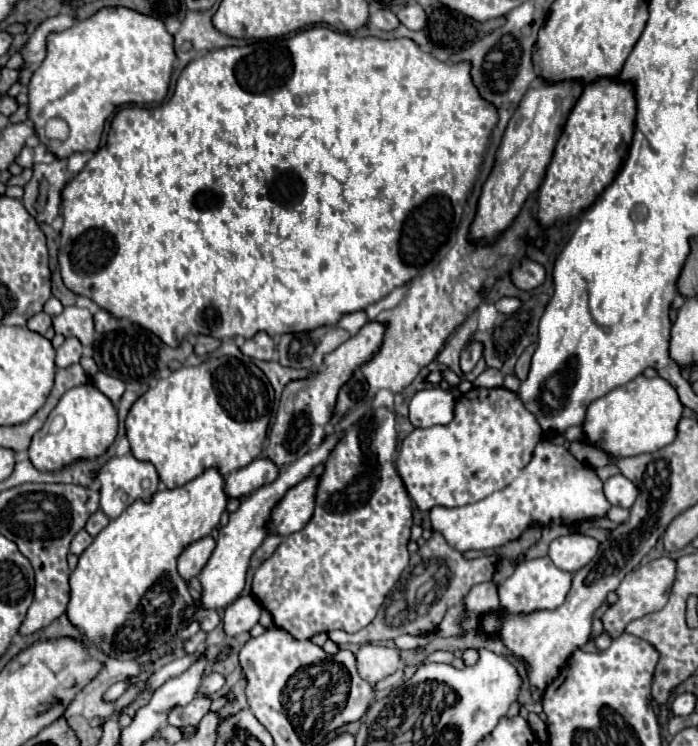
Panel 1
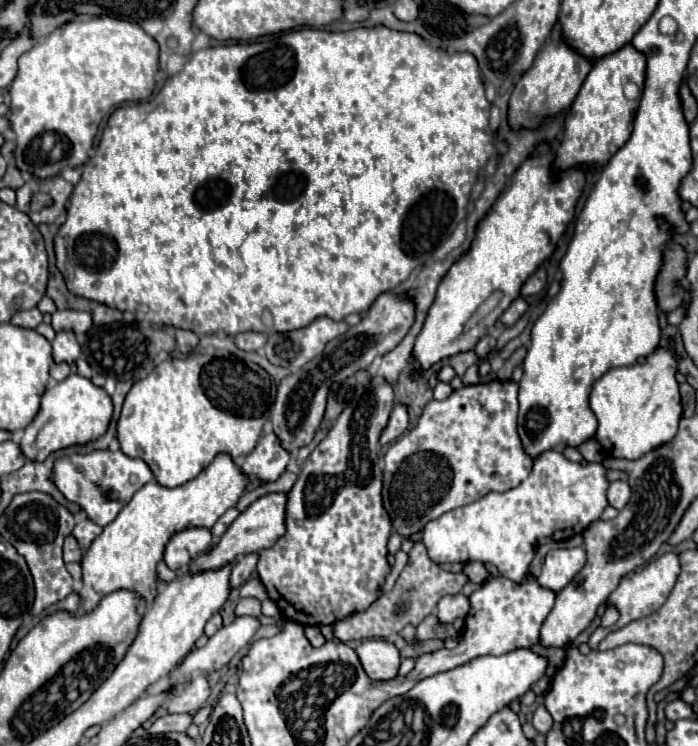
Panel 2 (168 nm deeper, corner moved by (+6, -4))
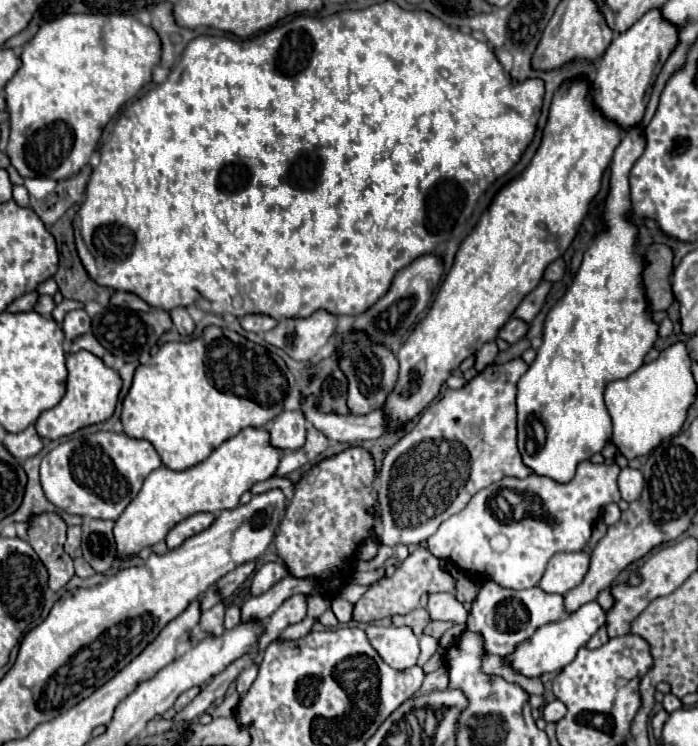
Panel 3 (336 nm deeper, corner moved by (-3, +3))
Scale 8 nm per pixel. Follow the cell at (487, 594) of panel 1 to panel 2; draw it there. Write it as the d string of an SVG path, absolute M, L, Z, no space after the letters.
M462 593L446 595L436 605L436 617L444 625L444 623L452 623L456 617L466 617L468 609L470 609L470 603L468 603L468 599Z

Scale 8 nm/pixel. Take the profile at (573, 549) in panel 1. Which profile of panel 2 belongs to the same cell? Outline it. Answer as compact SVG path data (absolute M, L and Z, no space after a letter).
M582 547L552 549L544 559L542 571L536 577L536 581L540 587L558 593L574 579L574 575L584 567L584 563L586 551Z

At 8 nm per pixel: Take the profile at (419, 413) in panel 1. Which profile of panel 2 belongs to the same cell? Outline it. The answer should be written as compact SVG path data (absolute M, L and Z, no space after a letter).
M394 405L392 413L390 413L390 419L388 419L388 425L384 427L382 435L380 435L380 445L386 445L394 439L398 439L408 427L408 411L404 405Z

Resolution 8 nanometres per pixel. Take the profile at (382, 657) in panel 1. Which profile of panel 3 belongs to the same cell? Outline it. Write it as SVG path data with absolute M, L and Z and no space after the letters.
M369 624L365 630L371 646L377 654L395 670L405 670L415 666L419 656L419 642L411 628L403 626L377 626Z

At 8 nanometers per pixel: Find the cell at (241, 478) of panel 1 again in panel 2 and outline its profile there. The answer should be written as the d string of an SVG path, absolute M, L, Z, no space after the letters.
M274 433L260 437L256 447L240 459L240 467L246 475L254 475L262 481L276 481L290 461L290 453L280 447L280 439Z

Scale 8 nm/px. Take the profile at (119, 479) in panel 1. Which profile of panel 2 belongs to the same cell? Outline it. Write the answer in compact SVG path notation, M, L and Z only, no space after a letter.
M90 451L90 453L74 453L74 455L62 455L54 461L52 467L52 483L56 489L70 501L84 509L88 519L92 519L98 525L108 525L116 519L118 511L132 499L132 495L150 483L154 479L150 467L138 459L128 457L122 451Z

